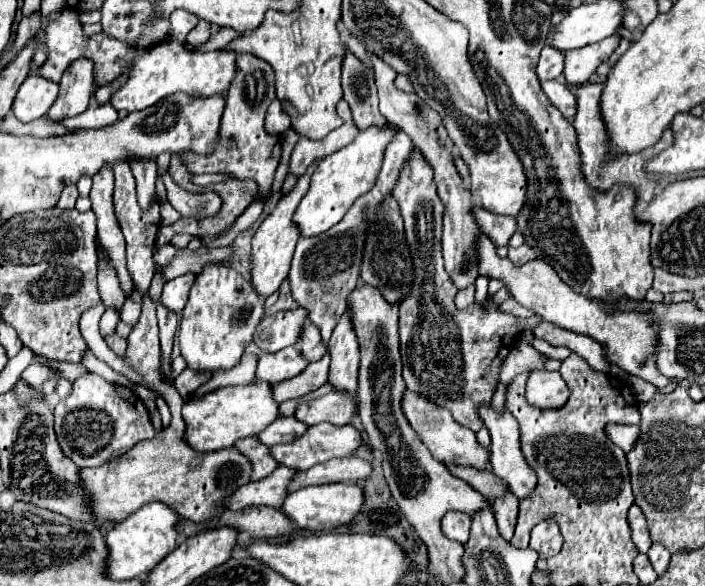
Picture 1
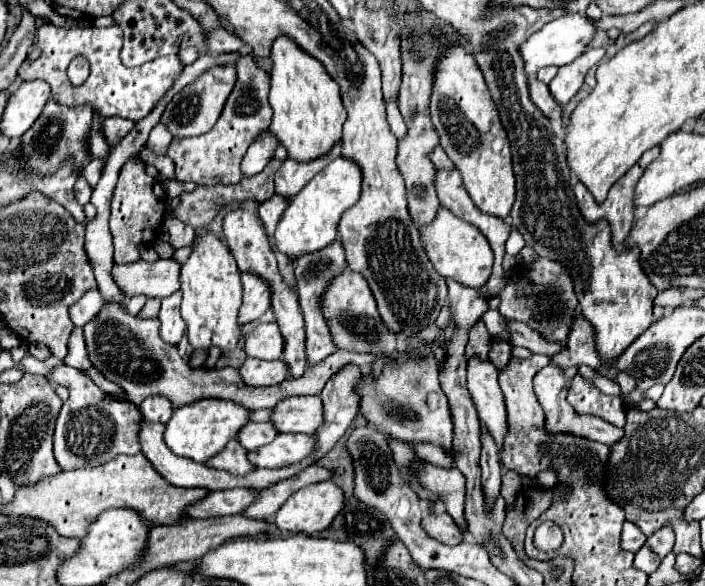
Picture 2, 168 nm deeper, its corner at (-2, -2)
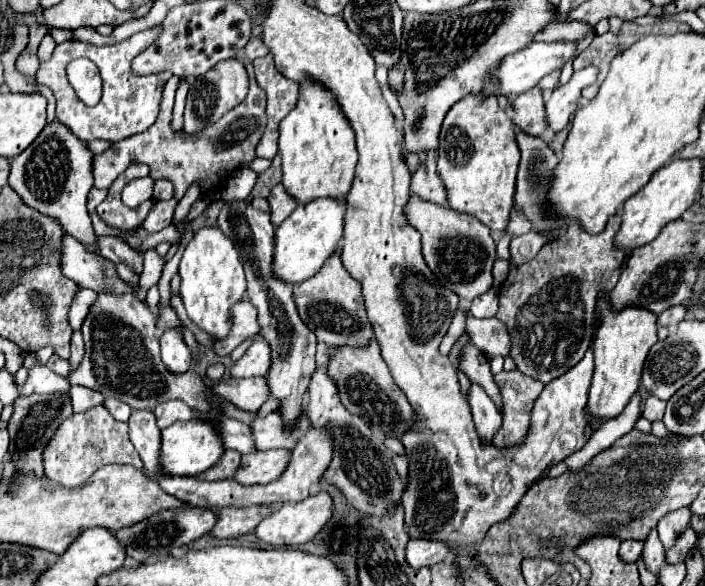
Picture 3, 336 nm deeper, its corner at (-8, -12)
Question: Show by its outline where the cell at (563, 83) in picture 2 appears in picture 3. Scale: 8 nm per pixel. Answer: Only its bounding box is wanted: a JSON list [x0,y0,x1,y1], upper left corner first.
[545,66,597,134]

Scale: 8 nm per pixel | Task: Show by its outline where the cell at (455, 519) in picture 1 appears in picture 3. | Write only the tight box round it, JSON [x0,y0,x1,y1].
[405,540,451,568]

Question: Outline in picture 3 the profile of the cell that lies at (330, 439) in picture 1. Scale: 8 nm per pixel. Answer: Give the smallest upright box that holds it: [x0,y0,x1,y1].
[235,450,289,484]

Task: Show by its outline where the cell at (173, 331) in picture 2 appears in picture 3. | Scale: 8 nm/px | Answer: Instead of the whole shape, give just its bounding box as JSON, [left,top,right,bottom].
[159,328,191,374]

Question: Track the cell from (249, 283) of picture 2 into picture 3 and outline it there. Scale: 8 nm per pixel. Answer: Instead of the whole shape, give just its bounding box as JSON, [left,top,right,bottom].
[213,300,259,356]

